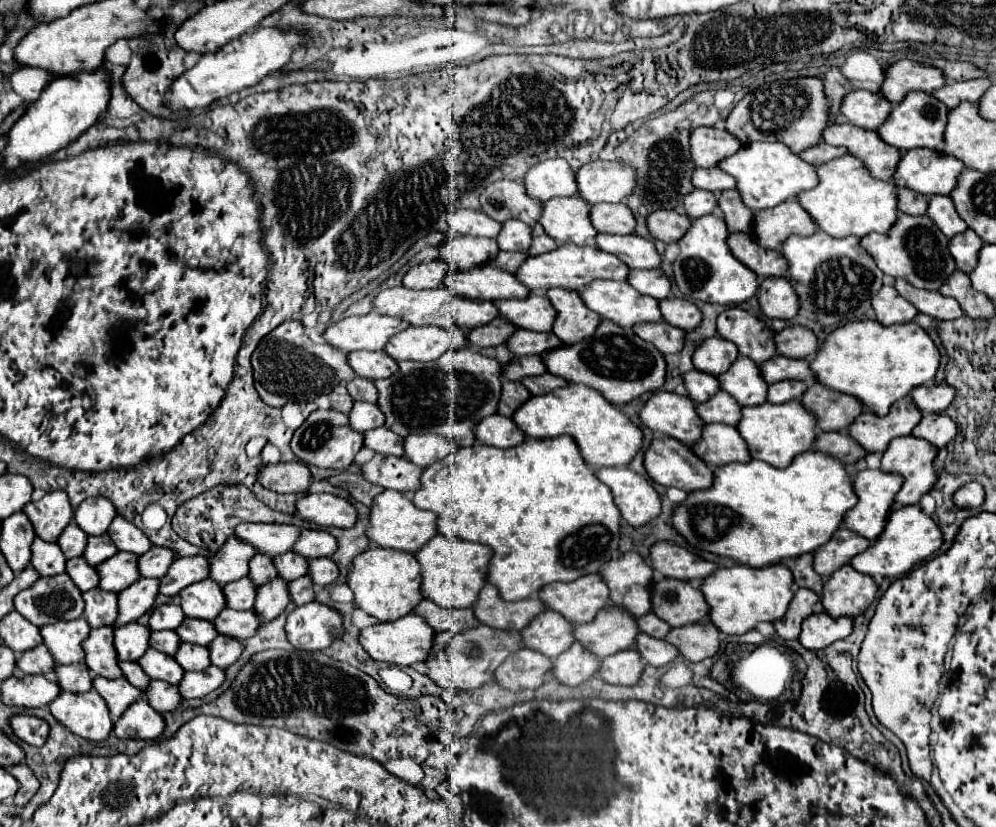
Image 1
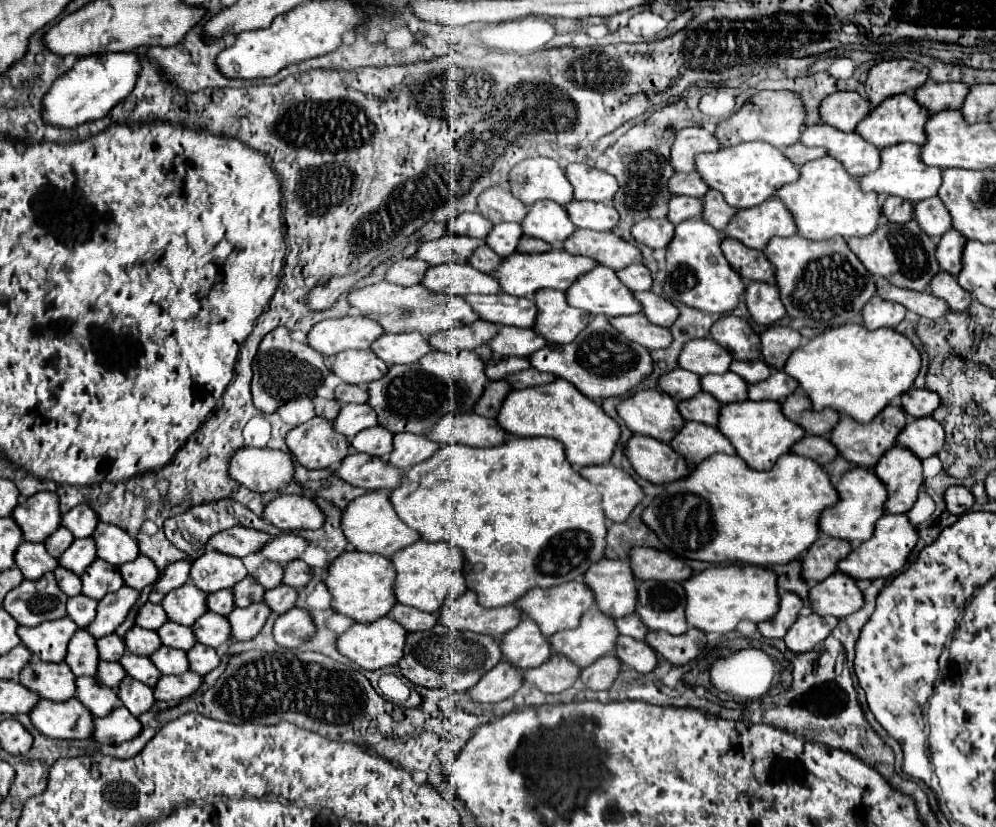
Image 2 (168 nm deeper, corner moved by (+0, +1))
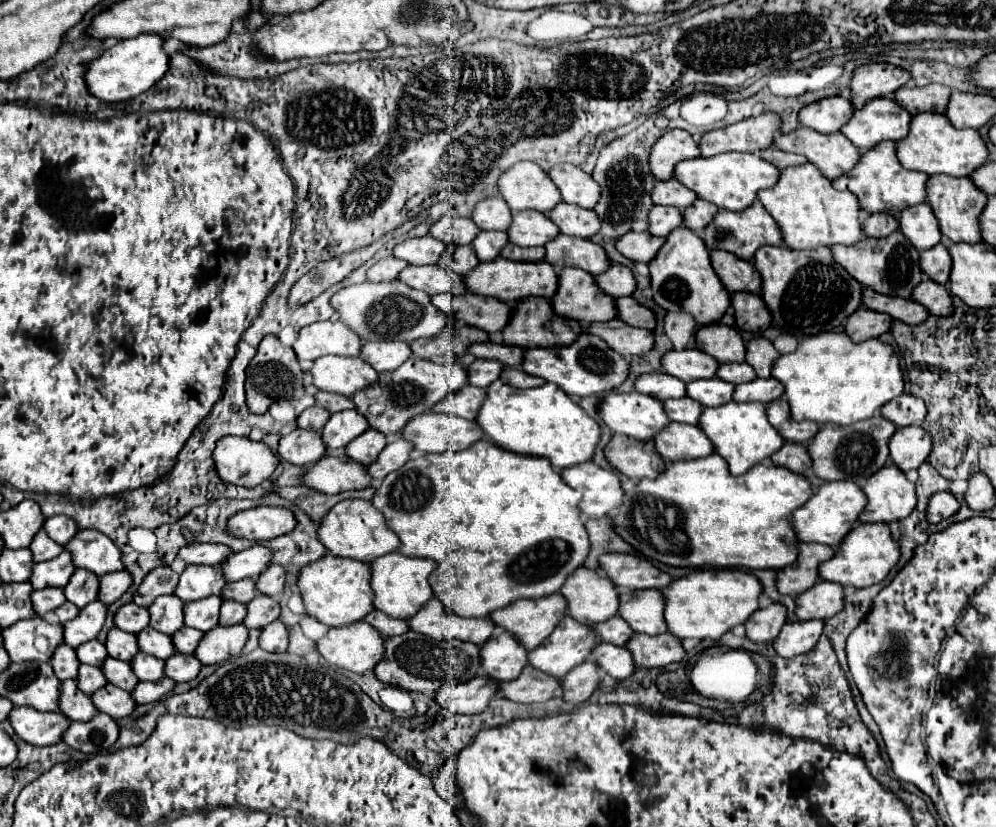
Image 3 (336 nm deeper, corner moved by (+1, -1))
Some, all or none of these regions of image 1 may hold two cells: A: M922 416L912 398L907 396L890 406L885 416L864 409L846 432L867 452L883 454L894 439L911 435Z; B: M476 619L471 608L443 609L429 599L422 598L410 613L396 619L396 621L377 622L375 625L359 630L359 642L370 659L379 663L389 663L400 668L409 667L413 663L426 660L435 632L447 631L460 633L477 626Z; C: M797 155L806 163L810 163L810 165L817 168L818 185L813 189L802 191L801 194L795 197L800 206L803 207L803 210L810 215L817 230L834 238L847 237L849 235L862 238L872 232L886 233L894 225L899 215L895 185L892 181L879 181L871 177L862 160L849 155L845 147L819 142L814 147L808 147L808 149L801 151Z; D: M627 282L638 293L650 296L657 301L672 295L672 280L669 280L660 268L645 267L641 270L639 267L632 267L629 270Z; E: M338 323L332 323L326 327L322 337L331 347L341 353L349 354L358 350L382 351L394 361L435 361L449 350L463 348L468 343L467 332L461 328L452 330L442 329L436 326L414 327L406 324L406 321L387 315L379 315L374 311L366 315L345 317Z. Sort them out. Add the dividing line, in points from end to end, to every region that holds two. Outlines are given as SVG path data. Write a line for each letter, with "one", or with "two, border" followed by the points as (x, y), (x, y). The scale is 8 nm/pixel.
A: one
B: two, border (411, 612), (420, 616), (434, 632)
C: two, border (847, 154), (831, 158), (817, 168)
D: one
E: two, border (408, 325), (404, 330), (396, 333), (383, 346), (383, 349)

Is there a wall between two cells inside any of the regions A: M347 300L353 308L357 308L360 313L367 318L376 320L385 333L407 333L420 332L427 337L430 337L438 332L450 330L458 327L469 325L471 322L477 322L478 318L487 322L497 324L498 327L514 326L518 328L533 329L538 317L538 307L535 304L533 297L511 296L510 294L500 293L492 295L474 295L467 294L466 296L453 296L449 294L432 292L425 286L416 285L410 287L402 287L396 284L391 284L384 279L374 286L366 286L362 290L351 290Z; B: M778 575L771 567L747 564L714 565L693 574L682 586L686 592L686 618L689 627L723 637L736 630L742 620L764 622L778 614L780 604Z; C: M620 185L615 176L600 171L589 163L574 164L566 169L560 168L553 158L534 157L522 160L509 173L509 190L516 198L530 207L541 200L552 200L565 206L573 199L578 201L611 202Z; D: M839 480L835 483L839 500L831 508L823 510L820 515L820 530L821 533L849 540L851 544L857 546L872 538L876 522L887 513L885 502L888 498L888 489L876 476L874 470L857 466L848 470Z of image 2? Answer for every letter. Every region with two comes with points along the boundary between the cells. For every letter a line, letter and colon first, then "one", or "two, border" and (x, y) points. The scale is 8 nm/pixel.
A: two, border (462, 297), (472, 307), (480, 317)
B: one
C: two, border (565, 169), (565, 177), (572, 187), (573, 198)
D: one

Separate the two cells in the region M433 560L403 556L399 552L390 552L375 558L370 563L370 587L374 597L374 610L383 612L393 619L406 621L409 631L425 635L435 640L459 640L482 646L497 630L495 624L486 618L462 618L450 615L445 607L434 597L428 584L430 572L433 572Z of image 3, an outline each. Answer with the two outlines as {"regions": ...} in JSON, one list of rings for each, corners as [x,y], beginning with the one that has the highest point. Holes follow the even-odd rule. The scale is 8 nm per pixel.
{"regions":[[[[396,551],[375,558],[370,563],[370,587],[374,593],[374,610],[383,612],[390,618],[405,621],[414,616],[422,604],[435,598],[428,584],[430,572],[433,572],[434,567],[433,560],[407,557]]],[[[436,598],[422,604],[414,616],[406,620],[409,631],[435,640],[459,640],[482,646],[497,630],[486,618],[462,618],[450,615]]]]}

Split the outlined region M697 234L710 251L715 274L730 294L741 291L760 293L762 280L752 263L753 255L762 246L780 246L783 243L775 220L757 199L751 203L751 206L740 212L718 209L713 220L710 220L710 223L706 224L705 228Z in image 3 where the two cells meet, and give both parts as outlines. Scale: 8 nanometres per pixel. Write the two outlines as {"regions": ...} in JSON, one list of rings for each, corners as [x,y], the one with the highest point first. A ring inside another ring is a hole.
{"regions":[[[[754,200],[751,206],[740,212],[718,209],[713,220],[697,233],[703,239],[705,247],[710,250],[725,250],[741,260],[752,261],[755,251],[762,246],[780,246],[783,243],[781,232],[776,227],[773,217],[765,211],[759,200]]],[[[718,249],[710,250],[710,259],[715,274],[727,292],[760,293],[762,280],[752,261],[741,260],[734,254]]]]}

